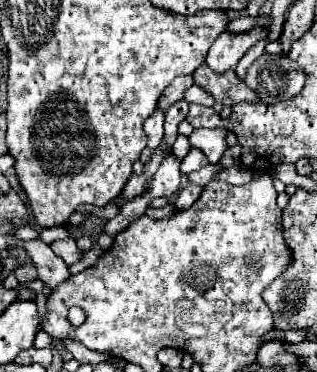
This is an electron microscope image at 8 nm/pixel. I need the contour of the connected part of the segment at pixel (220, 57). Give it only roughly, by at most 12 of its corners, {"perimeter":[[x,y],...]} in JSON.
{"perimeter":[[266,28],[224,32],[206,64],[224,74],[268,34]]}

